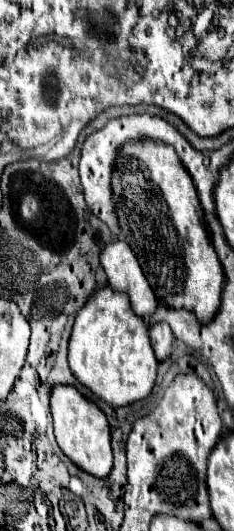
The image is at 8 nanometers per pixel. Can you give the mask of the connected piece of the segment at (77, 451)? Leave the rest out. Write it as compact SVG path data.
M70 385L52 387L50 409L54 417L54 435L58 447L66 457L72 459L80 469L94 477L106 477L112 471L112 449L110 449L110 427L102 409L86 399L78 389Z

